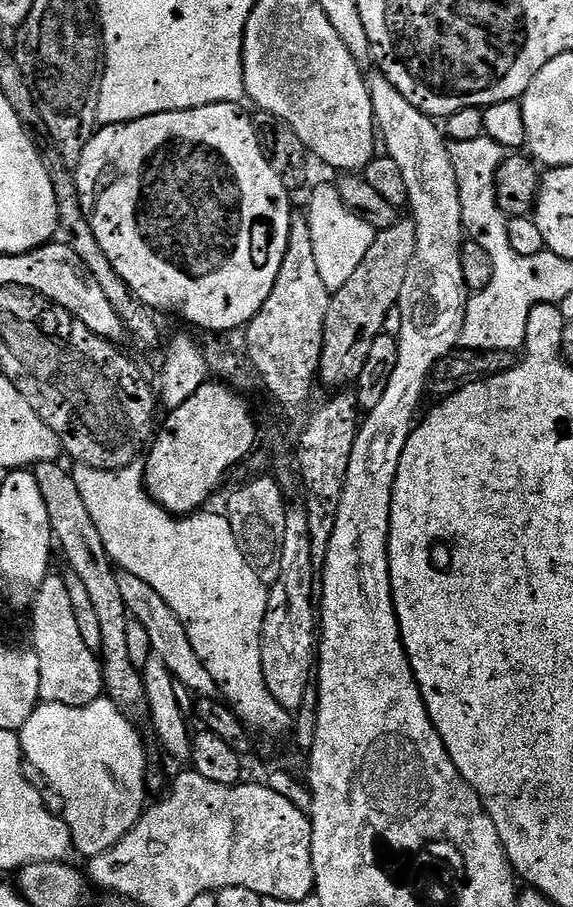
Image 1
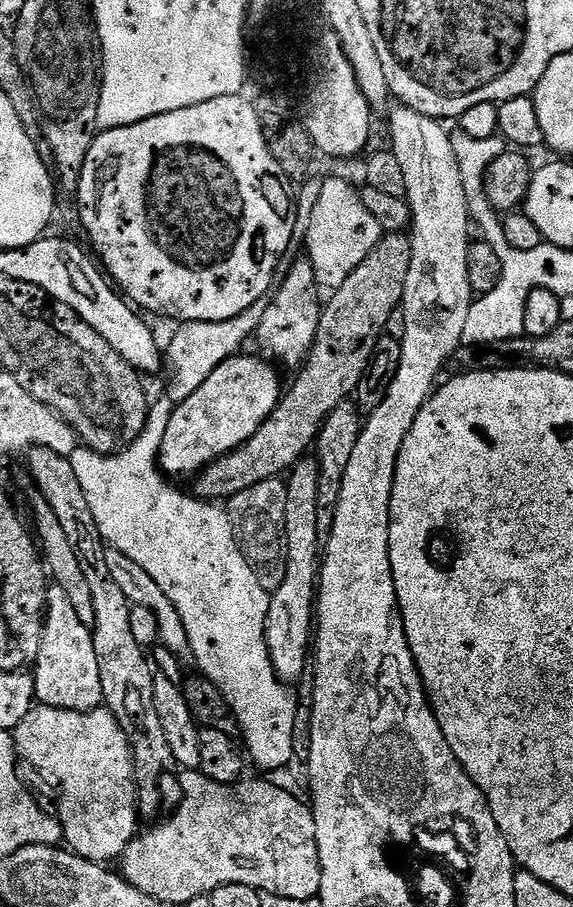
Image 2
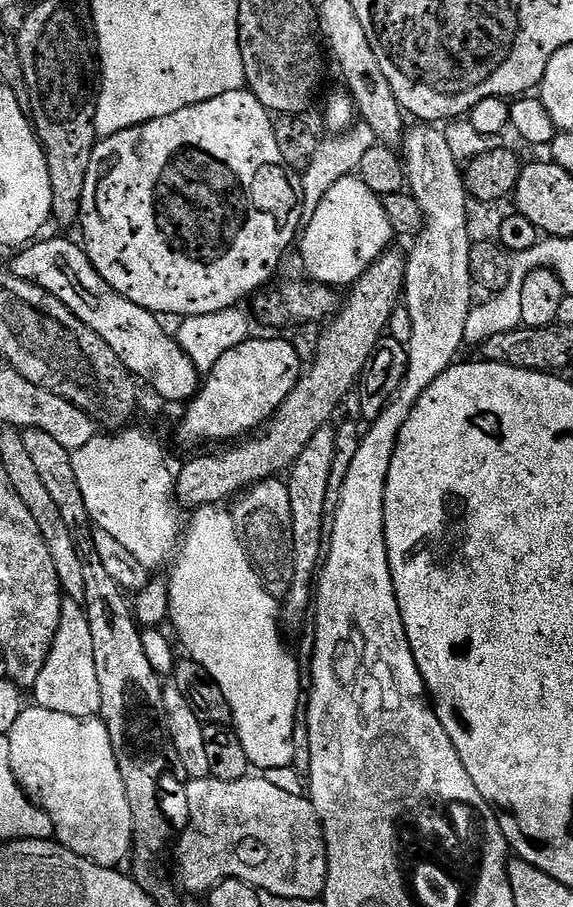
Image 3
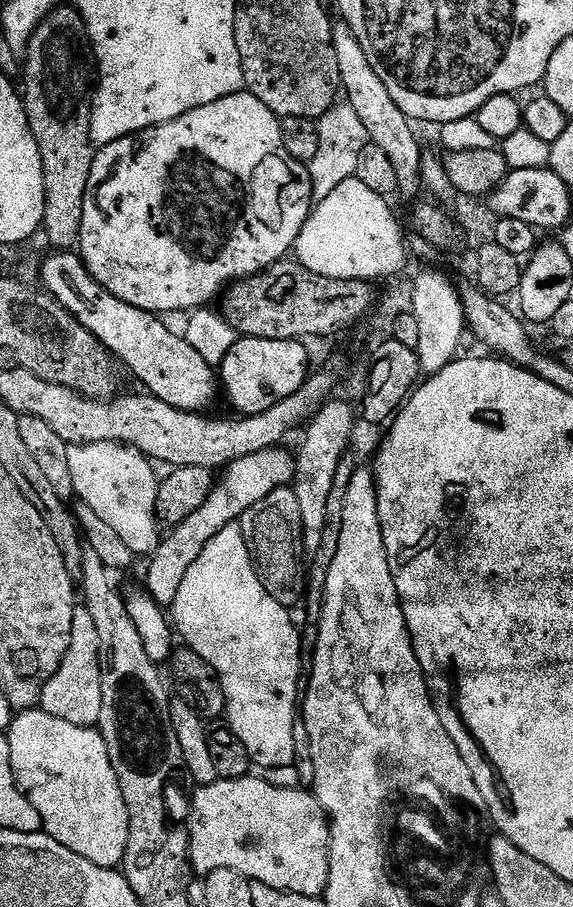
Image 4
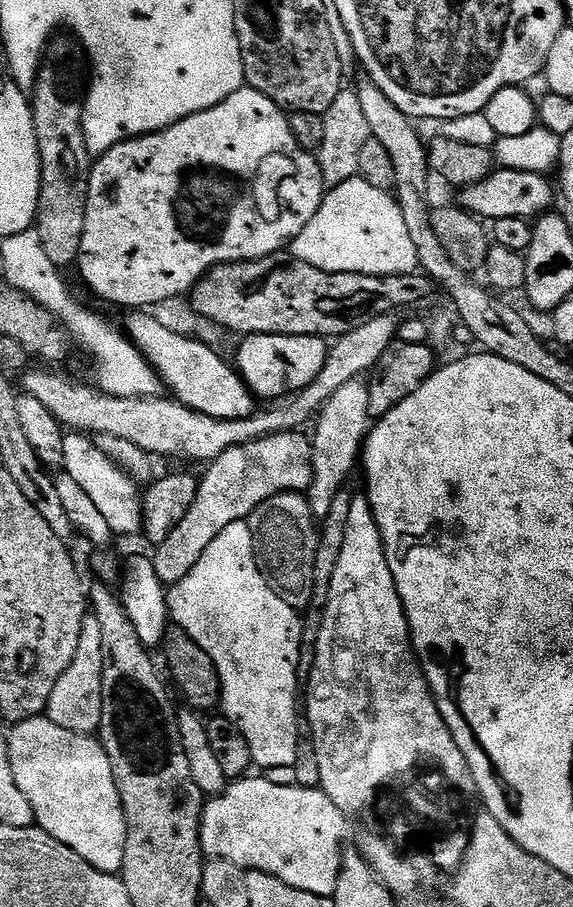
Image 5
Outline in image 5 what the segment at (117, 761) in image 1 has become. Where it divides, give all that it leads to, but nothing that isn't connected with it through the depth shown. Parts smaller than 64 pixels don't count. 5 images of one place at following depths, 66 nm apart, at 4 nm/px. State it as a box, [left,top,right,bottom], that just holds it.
[6,714,128,873]

